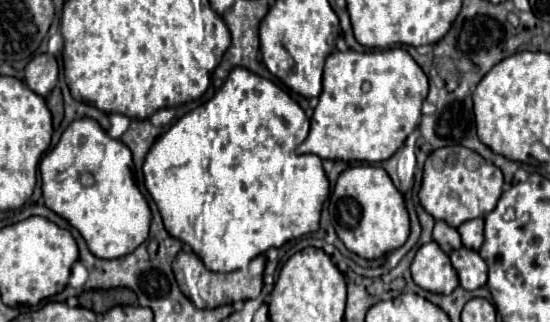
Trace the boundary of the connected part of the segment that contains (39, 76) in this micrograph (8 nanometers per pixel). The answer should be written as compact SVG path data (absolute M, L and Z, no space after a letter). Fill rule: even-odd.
M40 54L32 58L24 68L24 80L32 92L36 92L42 98L48 98L48 94L58 82L56 58L52 54Z

